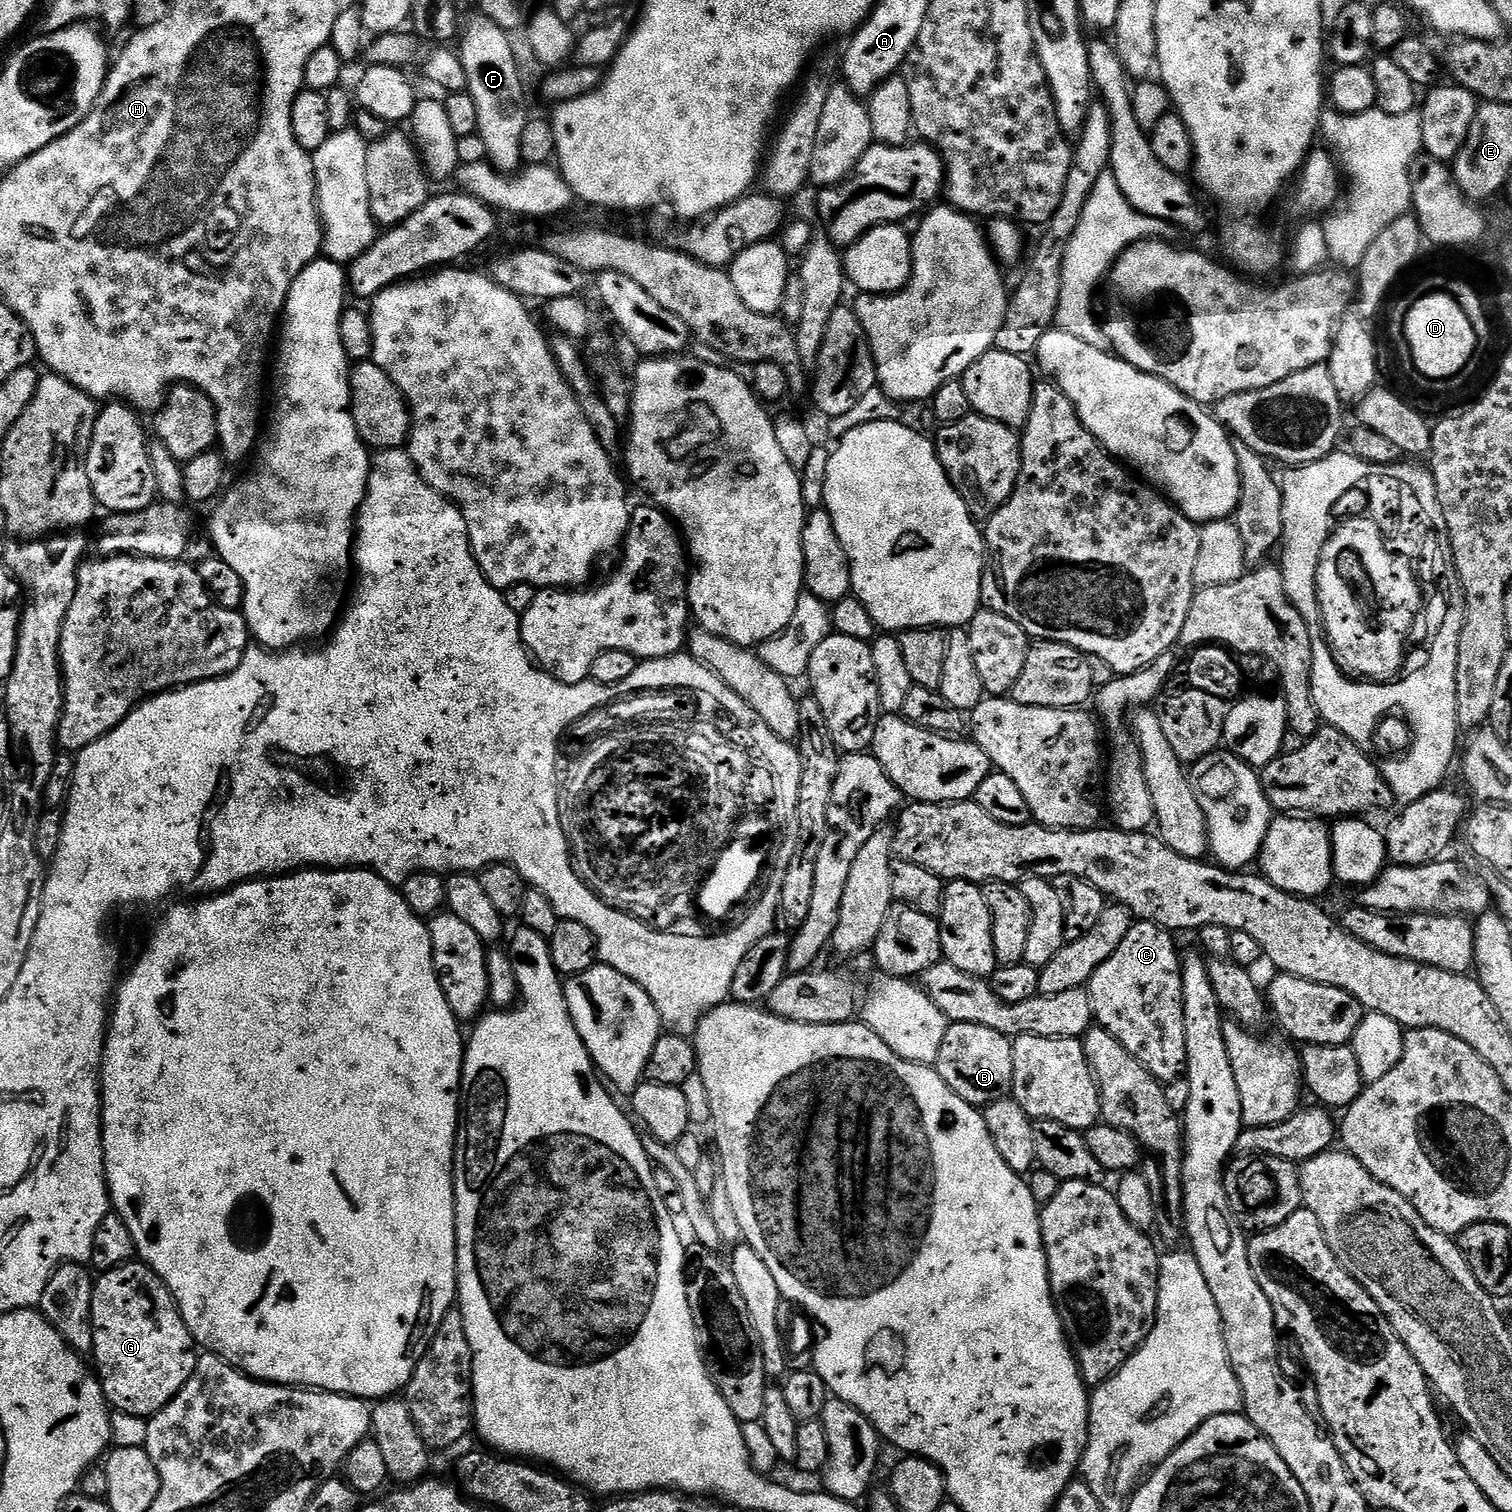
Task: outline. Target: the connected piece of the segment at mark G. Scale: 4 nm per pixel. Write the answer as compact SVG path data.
M143 1262L123 1264L95 1277L92 1286L92 1329L94 1346L90 1356L96 1359L94 1371L104 1391L104 1399L117 1412L151 1418L176 1397L194 1374L198 1345L170 1290L162 1278L158 1278L156 1271Z

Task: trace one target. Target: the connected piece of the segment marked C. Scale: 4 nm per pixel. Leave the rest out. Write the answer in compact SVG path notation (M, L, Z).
M1140 920L1133 923L1130 934L1122 938L1122 946L1094 970L1092 979L1086 985L1086 991L1092 999L1094 1020L1099 1027L1106 1029L1150 1074L1161 1084L1167 1086L1181 1079L1187 1073L1186 1058L1186 1022L1184 1021L1184 969L1182 967L1182 952L1176 949L1173 933L1158 926L1150 920Z

